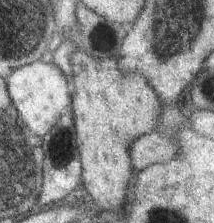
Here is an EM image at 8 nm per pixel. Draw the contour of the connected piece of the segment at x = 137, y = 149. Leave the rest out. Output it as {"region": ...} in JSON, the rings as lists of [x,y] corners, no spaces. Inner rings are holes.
{"region":[[[148,132],[133,142],[130,150],[132,166],[141,171],[156,163],[167,163],[178,156],[178,144],[168,132]]]}

